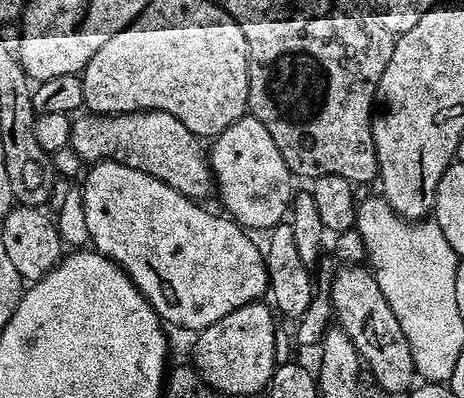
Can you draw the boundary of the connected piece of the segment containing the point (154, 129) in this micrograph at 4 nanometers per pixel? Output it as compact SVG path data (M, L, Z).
M147 109L143 113L93 113L84 112L76 116L71 123L70 152L75 152L86 163L97 161L116 161L122 165L133 167L137 171L145 171L181 191L181 195L191 198L192 201L206 202L206 197L213 193L213 174L208 150L204 142L196 137L181 119L169 115L165 111Z

